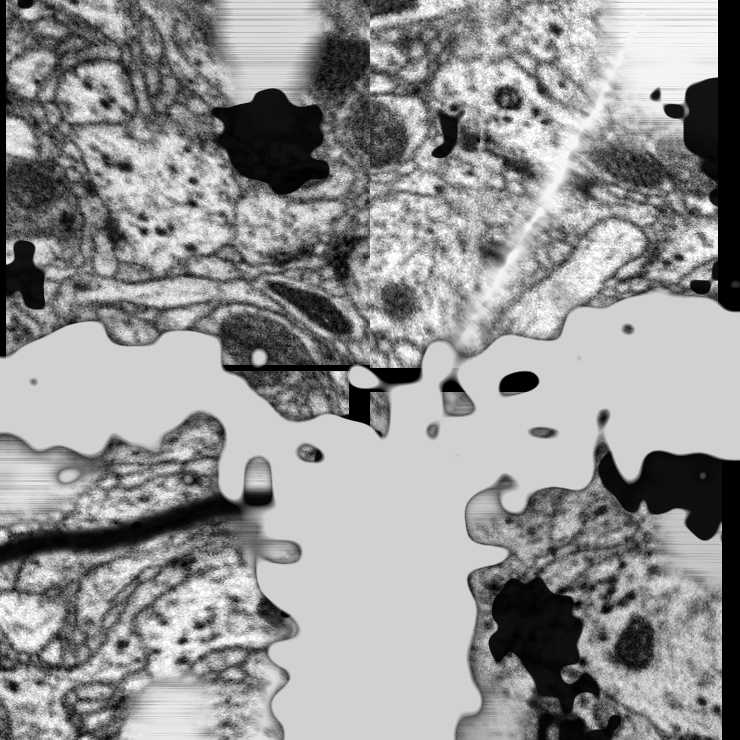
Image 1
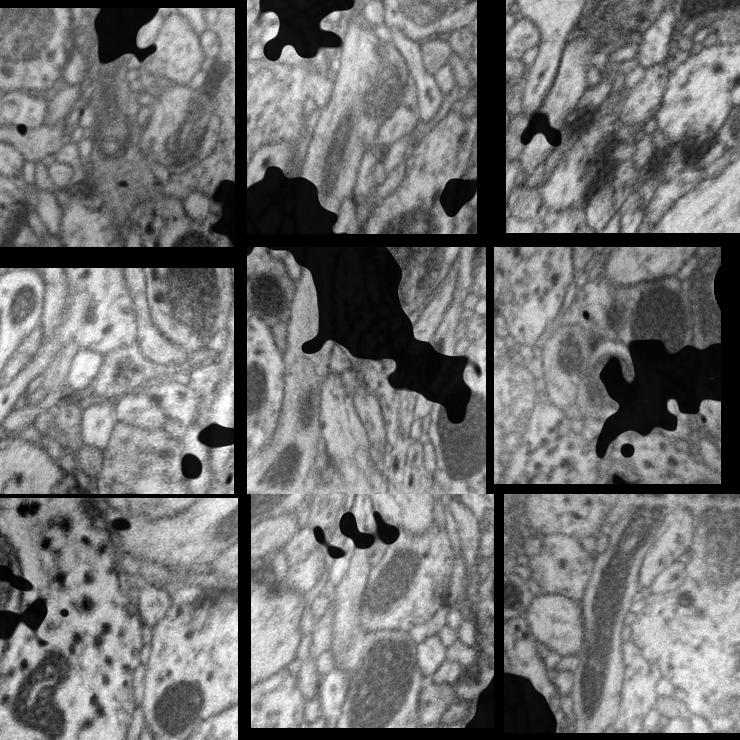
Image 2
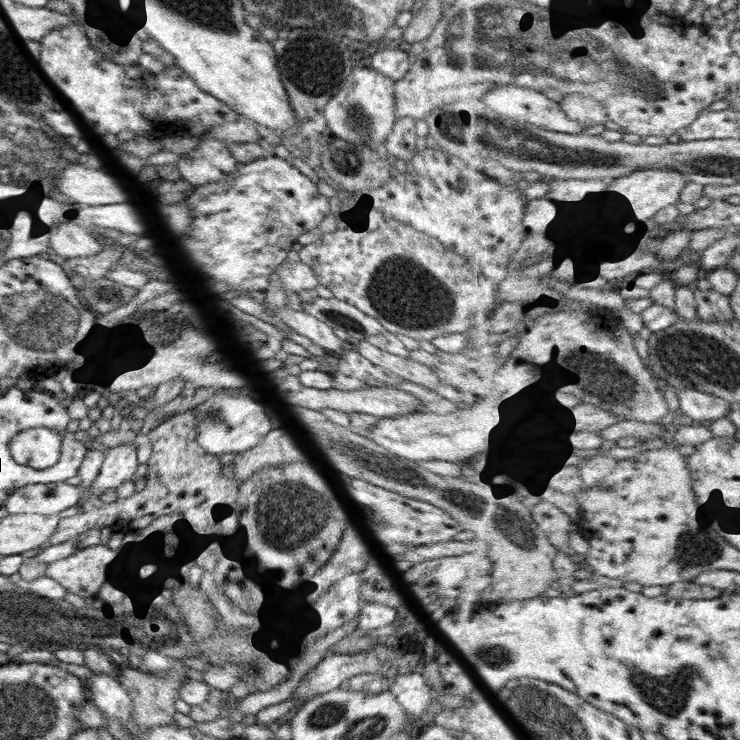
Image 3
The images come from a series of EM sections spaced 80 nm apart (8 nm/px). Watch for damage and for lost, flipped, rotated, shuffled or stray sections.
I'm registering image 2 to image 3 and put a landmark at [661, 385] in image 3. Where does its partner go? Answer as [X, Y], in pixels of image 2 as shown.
[364, 648]

